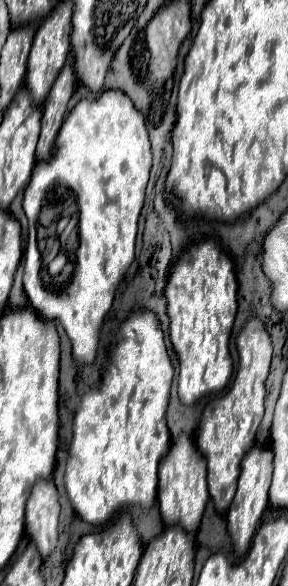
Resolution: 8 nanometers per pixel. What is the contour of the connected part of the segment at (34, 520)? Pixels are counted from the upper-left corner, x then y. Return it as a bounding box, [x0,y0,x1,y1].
[26,480,60,558]

